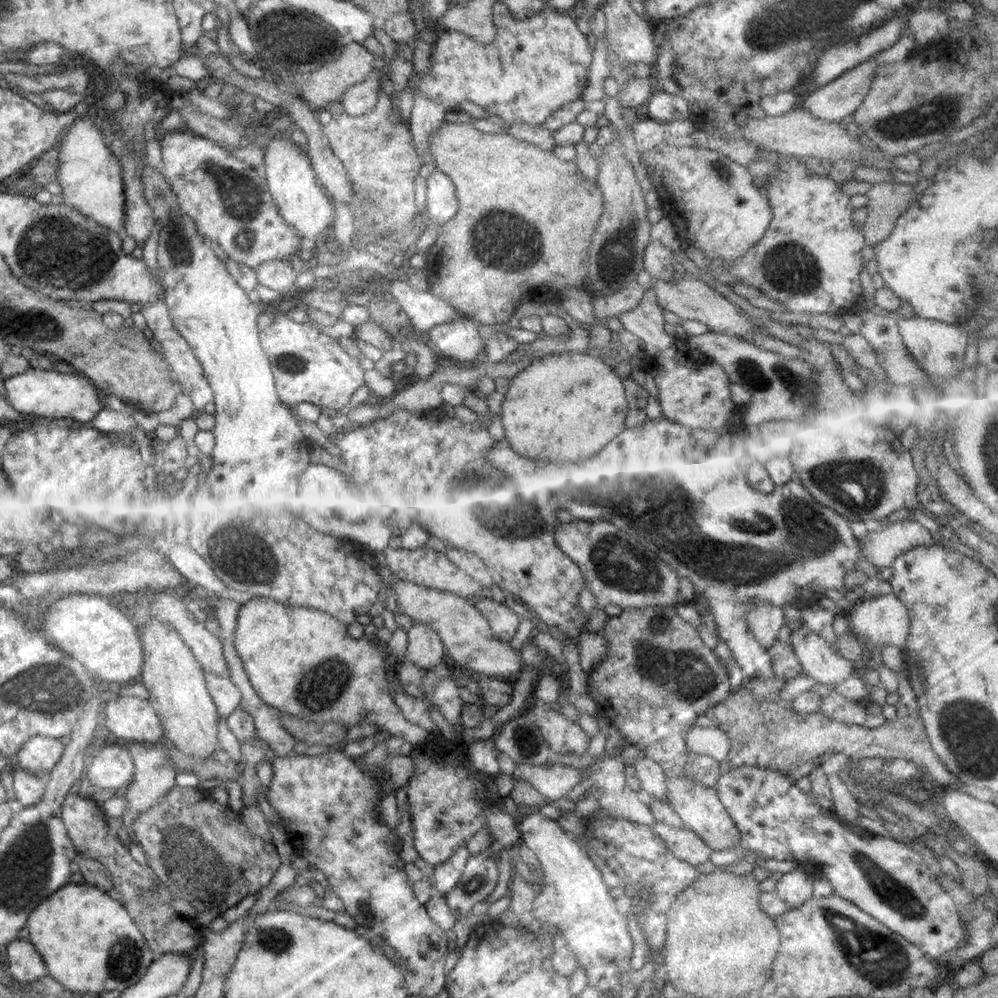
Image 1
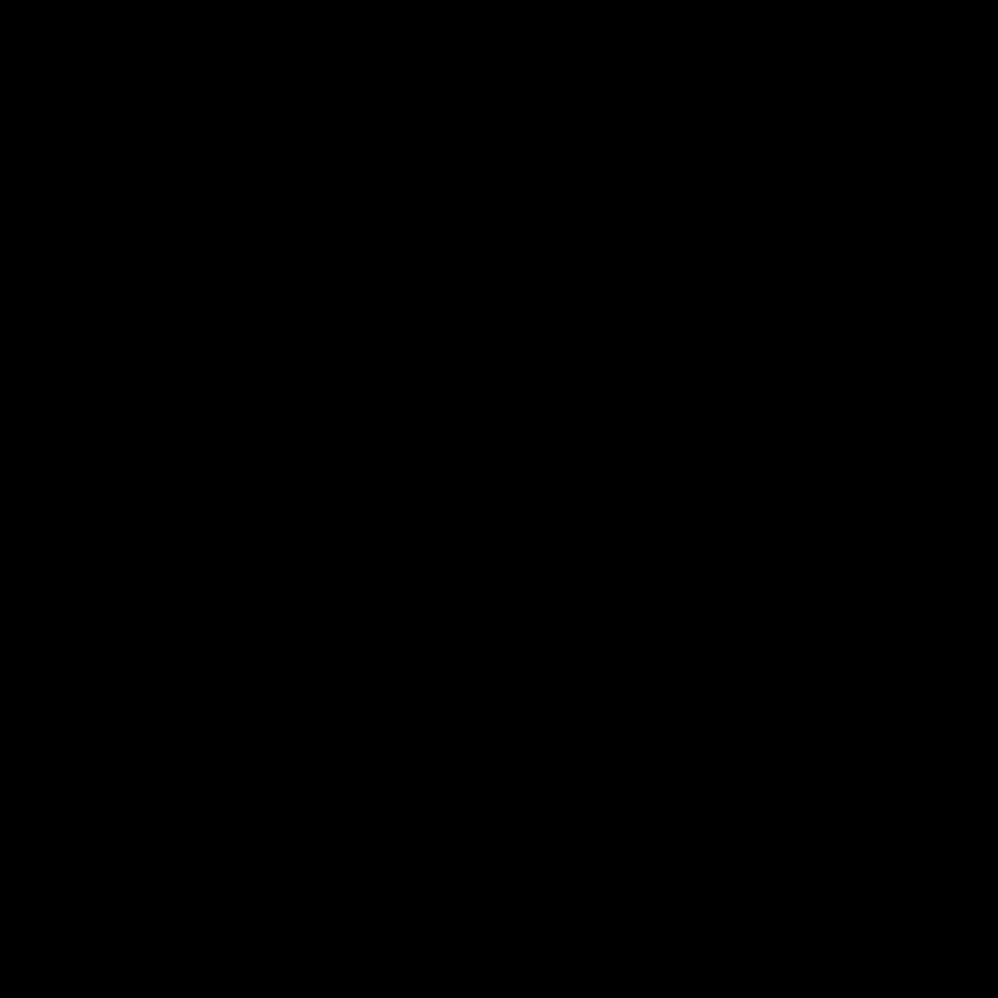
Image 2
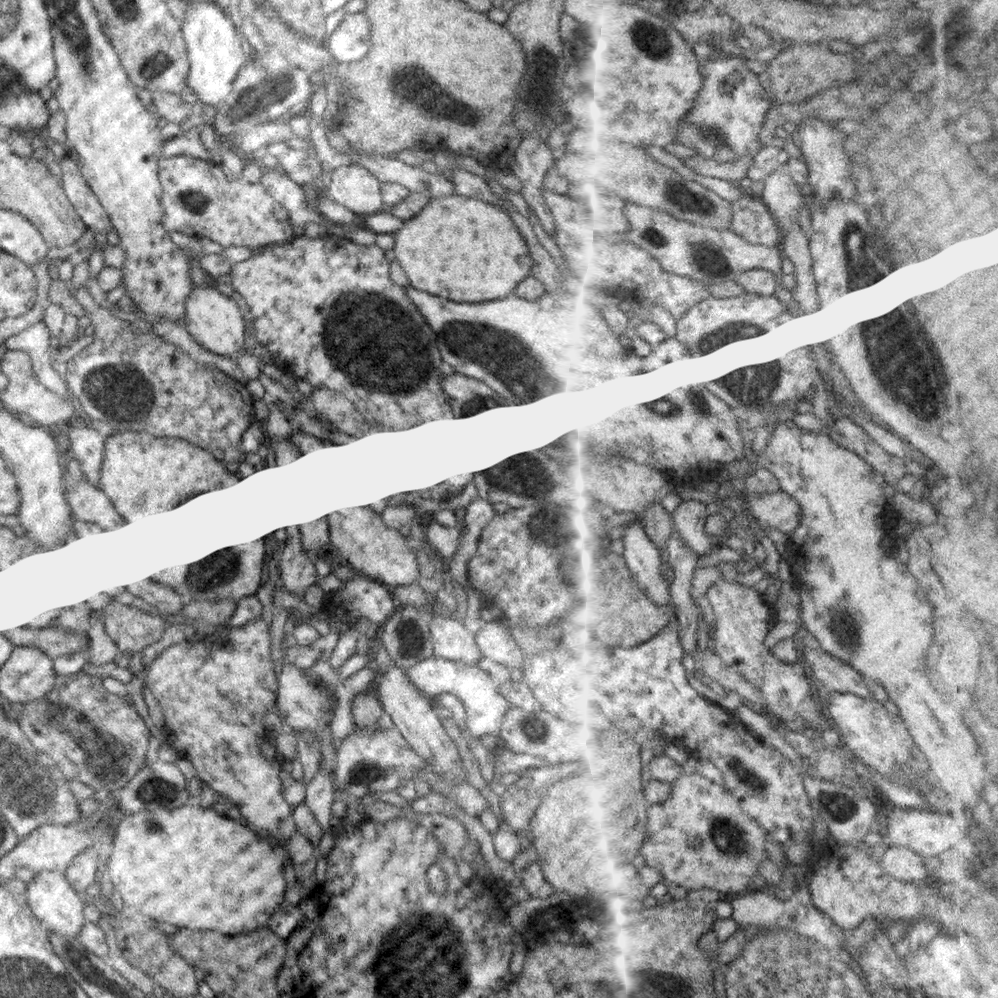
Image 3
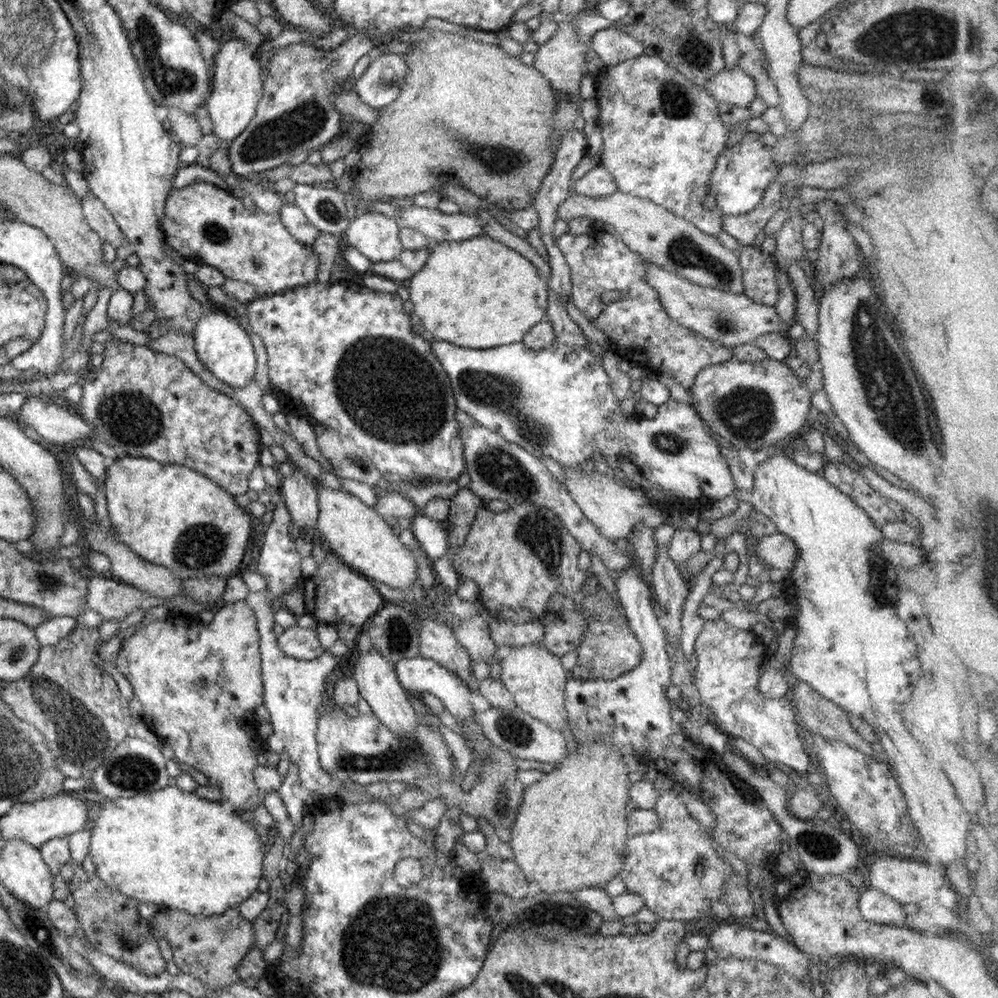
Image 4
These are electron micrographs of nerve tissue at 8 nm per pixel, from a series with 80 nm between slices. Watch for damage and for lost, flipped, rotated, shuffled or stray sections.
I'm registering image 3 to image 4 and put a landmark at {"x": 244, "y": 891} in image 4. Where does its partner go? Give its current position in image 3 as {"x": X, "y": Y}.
{"x": 276, "y": 910}

